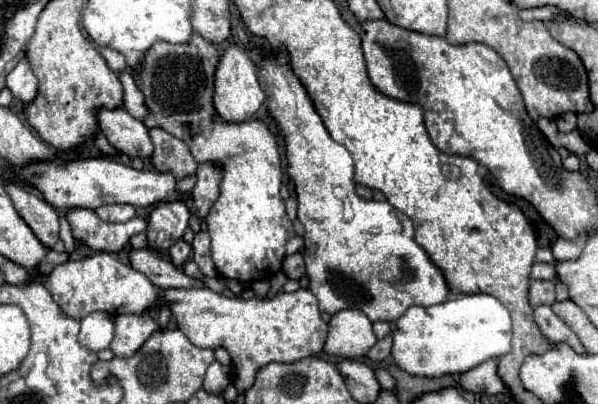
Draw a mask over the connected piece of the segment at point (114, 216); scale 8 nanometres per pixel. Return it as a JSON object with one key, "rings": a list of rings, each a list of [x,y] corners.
{"rings":[[[111,204],[95,208],[95,214],[105,222],[127,222],[135,216],[135,210],[131,204]]]}

